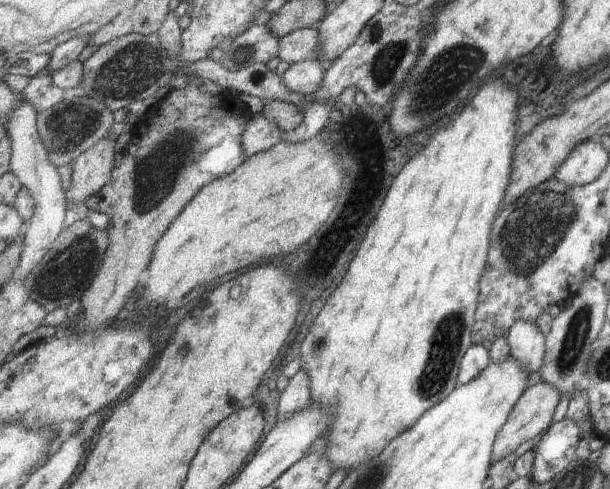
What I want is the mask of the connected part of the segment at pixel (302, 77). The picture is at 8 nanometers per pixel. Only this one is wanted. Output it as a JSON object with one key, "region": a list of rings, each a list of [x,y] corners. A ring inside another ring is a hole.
{"region":[[[319,60],[301,61],[292,65],[280,76],[281,82],[295,94],[307,96],[315,94],[321,88],[325,74],[332,62],[319,62]]]}

